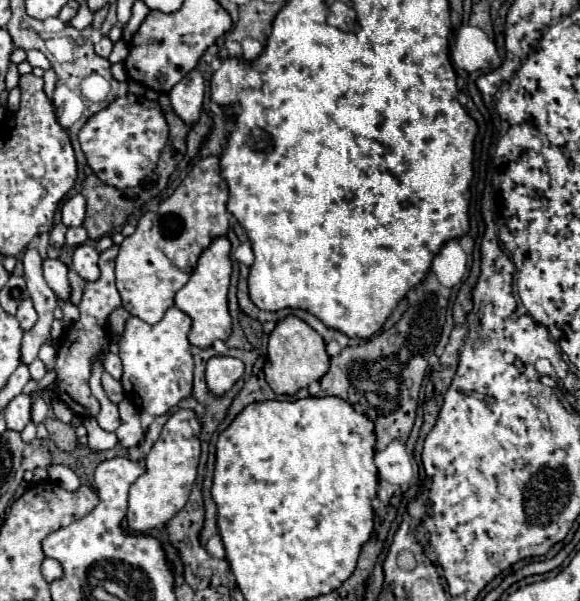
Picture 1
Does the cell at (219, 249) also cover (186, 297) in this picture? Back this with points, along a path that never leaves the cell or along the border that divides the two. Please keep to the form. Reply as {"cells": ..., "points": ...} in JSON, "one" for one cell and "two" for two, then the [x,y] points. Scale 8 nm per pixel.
{"cells":"one","points":[[205,273]]}

